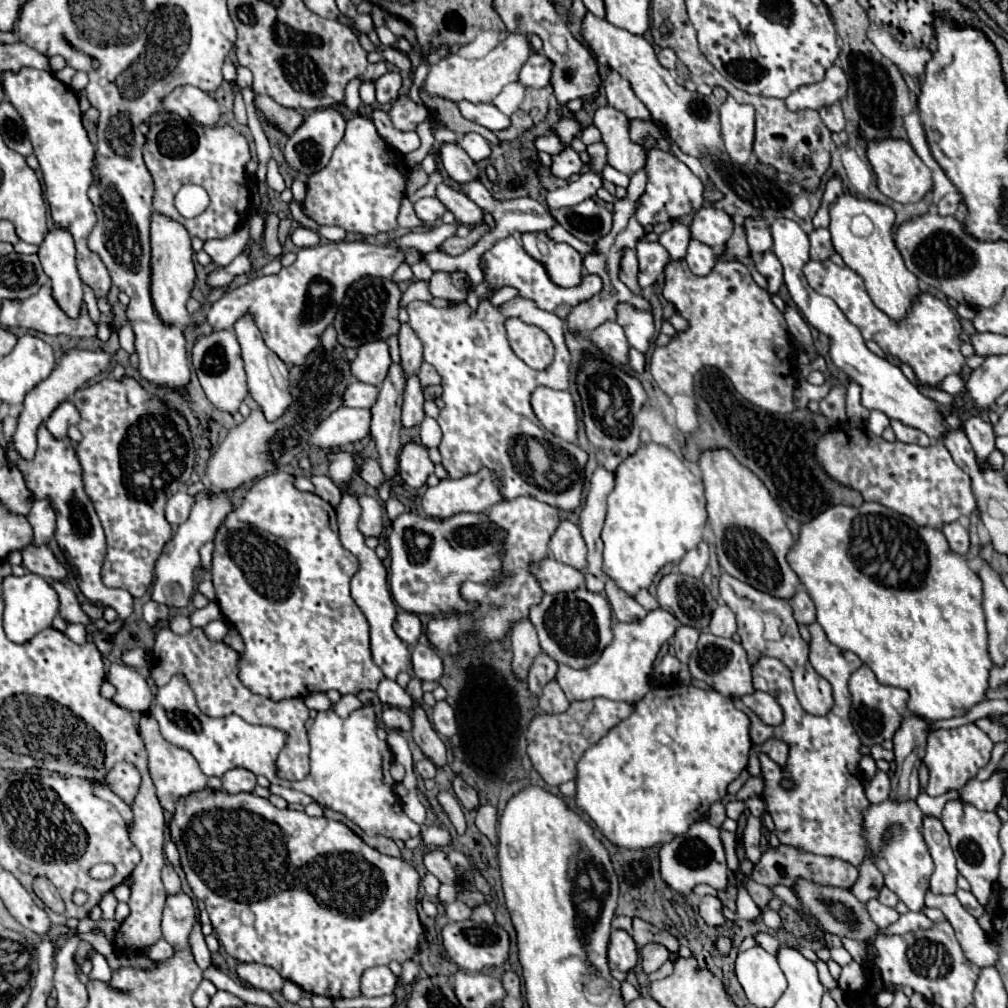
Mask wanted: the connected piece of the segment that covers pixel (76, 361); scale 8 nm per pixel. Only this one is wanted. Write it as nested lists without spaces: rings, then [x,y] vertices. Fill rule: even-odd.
[[[73,348],[73,350],[67,350],[61,358],[59,358],[59,364],[55,366],[55,370],[51,372],[49,378],[45,378],[41,384],[37,384],[37,388],[33,388],[25,402],[23,402],[23,410],[17,418],[17,430],[11,438],[13,442],[13,448],[17,450],[17,454],[23,458],[23,460],[33,460],[35,456],[35,450],[37,450],[37,442],[35,442],[35,436],[37,436],[37,430],[39,426],[53,414],[53,410],[57,410],[59,404],[67,402],[69,396],[79,390],[83,384],[87,384],[91,378],[95,378],[97,374],[101,374],[107,366],[109,366],[111,358],[99,350],[99,352],[89,352],[87,350],[79,350],[79,348]]]

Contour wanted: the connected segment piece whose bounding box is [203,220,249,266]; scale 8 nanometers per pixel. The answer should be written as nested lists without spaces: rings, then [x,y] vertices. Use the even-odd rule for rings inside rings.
[[[245,220],[233,234],[221,240],[207,240],[203,250],[213,258],[215,264],[227,266],[231,264],[249,242],[249,220]]]

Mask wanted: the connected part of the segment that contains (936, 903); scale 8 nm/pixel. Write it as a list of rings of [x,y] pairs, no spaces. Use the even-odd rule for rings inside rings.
[[[929,890],[927,896],[925,896],[925,906],[939,908],[945,914],[945,918],[951,922],[951,926],[957,934],[957,940],[959,940],[965,956],[977,968],[985,968],[985,966],[991,966],[991,964],[997,962],[995,946],[987,940],[979,922],[969,912],[965,912],[965,908],[957,900],[957,896],[935,894],[935,892]]]

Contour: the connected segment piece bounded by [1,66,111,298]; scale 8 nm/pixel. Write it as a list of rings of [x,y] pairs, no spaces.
[[[21,68],[17,72],[5,70],[1,74],[1,82],[5,88],[5,96],[23,116],[25,130],[33,144],[35,156],[39,160],[43,182],[45,182],[45,198],[51,208],[53,222],[57,226],[69,228],[75,238],[77,248],[77,270],[85,284],[89,284],[95,296],[105,296],[111,288],[111,278],[107,274],[101,258],[87,248],[87,236],[91,234],[93,224],[97,222],[93,206],[87,198],[87,190],[93,182],[93,144],[83,126],[83,114],[79,108],[79,98],[71,90],[71,86],[63,84],[49,72],[41,72],[37,68]]]

